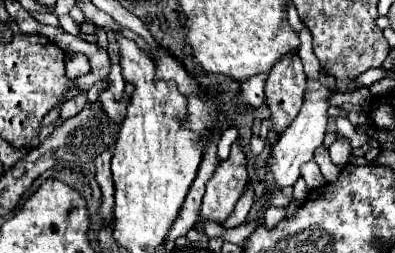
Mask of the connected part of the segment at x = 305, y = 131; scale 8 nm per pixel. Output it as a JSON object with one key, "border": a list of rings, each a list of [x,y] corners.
{"border":[[[308,79],[306,95],[304,95],[304,105],[302,105],[300,113],[298,113],[296,119],[290,123],[290,127],[288,127],[284,133],[280,133],[280,139],[278,139],[278,143],[272,147],[272,153],[270,153],[270,159],[268,159],[268,169],[270,169],[270,173],[272,173],[272,177],[274,177],[274,185],[272,185],[270,189],[266,189],[260,199],[254,201],[254,205],[252,205],[252,209],[250,209],[248,217],[246,217],[246,223],[258,221],[258,219],[266,213],[266,209],[270,207],[272,195],[274,195],[276,191],[280,191],[280,189],[296,183],[296,179],[300,177],[300,167],[302,167],[304,163],[308,163],[308,161],[314,157],[314,149],[322,145],[324,133],[326,133],[326,121],[328,121],[328,113],[326,113],[326,109],[328,109],[328,103],[326,103],[328,95],[330,95],[330,89],[328,89],[326,85]]]}

